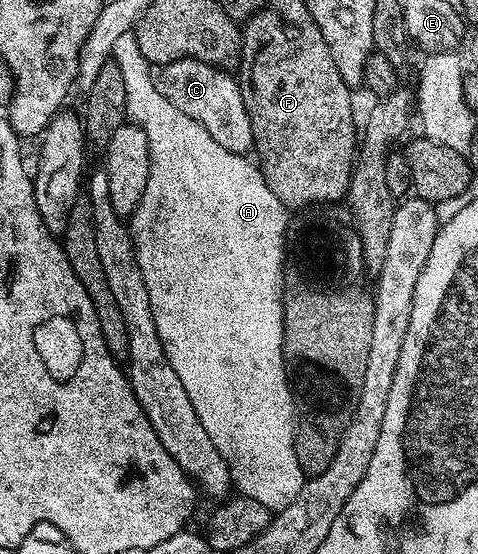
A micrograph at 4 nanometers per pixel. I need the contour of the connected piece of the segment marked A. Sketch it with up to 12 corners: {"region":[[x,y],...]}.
{"region":[[111,60],[152,166],[154,327],[235,492],[306,480],[284,360],[289,214],[259,164]]}

